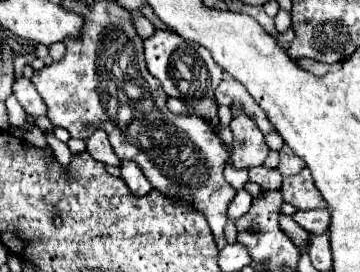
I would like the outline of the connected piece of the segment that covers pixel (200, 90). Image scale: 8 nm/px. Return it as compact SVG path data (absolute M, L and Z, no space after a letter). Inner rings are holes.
M158 29L152 37L144 39L144 57L148 71L162 83L168 97L178 97L194 107L194 115L204 117L208 123L218 123L218 109L214 105L214 89L222 81L222 69L212 61L208 49L194 41L184 41L170 29Z

